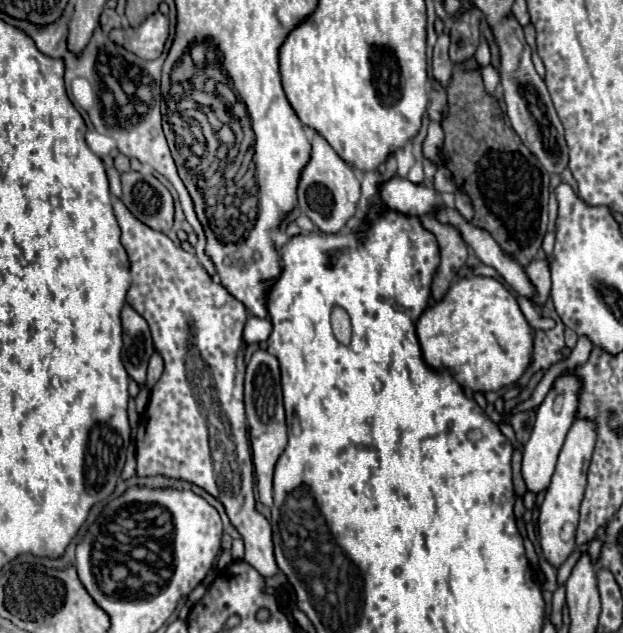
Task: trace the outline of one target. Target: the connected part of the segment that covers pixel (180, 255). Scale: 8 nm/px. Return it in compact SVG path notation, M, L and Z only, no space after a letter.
M114 198L114 214L122 230L122 246L130 258L132 286L128 290L126 302L140 312L148 322L154 348L164 360L164 372L152 388L150 402L140 416L136 434L136 458L138 474L152 476L162 474L170 478L182 478L202 486L214 498L218 498L230 522L242 534L246 554L244 560L252 564L264 578L276 576L280 570L274 560L272 528L270 522L254 508L254 464L248 440L244 400L242 400L242 378L244 378L244 344L242 330L246 324L246 308L234 296L230 296L222 284L214 284L208 272L200 266L198 258L180 246L176 246L164 232L156 232L136 220L122 200Z

